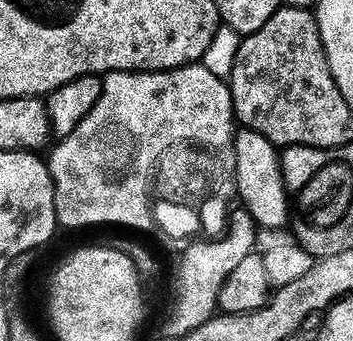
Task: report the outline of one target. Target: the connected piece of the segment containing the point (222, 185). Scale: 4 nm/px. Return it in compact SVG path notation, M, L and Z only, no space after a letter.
M201 62L185 64L179 68L166 68L162 72L112 71L105 73L100 96L95 106L88 110L88 114L84 114L76 130L61 137L57 141L58 145L55 143L49 149L51 152L50 156L48 155L48 167L54 183L54 213L58 224L66 228L82 228L85 224L123 224L126 228L139 228L142 232L163 232L174 240L182 240L181 242L189 241L191 238L221 236L226 231L228 209L231 207L230 199L233 201L236 196L232 167L235 131L236 121L230 97L230 85L223 77L212 74L212 70L208 70Z

